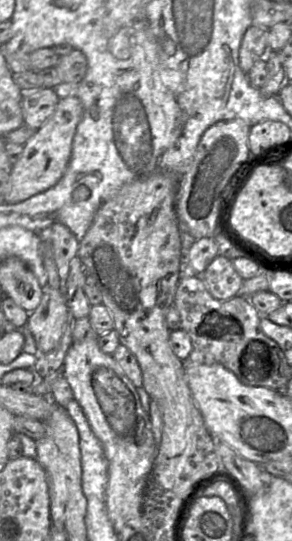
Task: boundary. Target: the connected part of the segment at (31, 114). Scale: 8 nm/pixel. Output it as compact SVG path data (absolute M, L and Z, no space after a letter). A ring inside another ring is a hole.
M53 88L24 92L21 100L24 124L38 130L54 114L59 99Z

